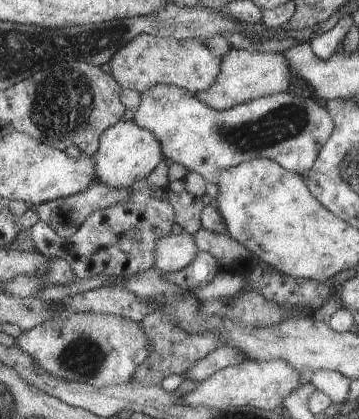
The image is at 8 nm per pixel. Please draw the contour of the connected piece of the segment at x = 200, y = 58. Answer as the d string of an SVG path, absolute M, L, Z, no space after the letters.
M140 34L118 48L108 63L114 81L123 88L133 89L137 94L154 84L176 86L193 94L208 89L217 79L221 59L212 54L200 39L177 40L168 36Z

